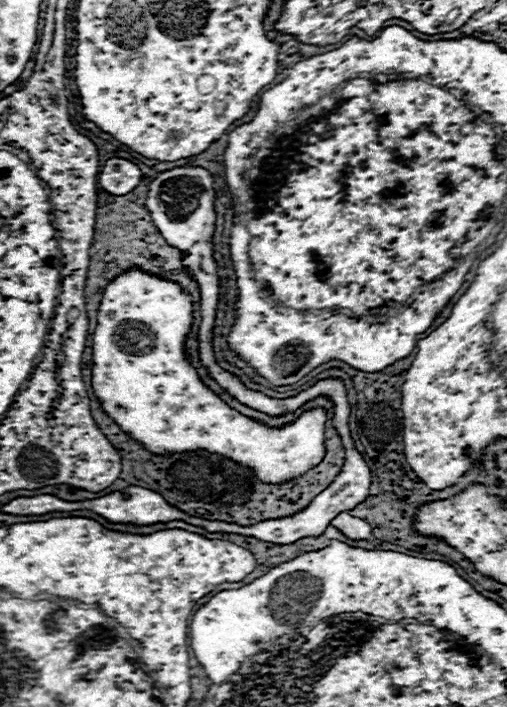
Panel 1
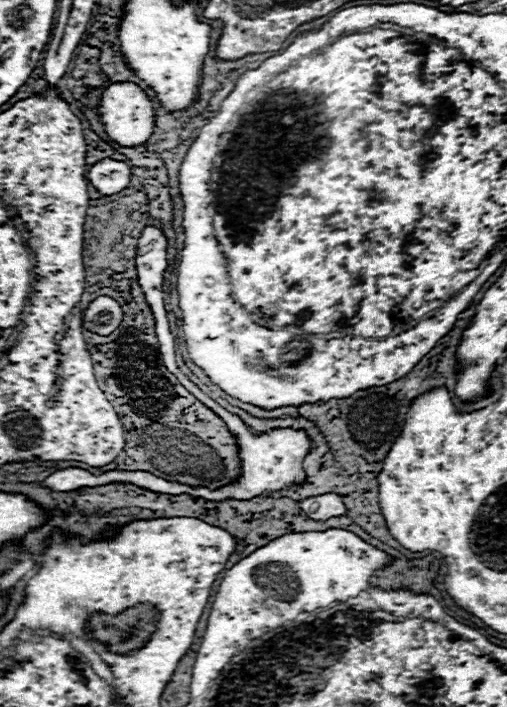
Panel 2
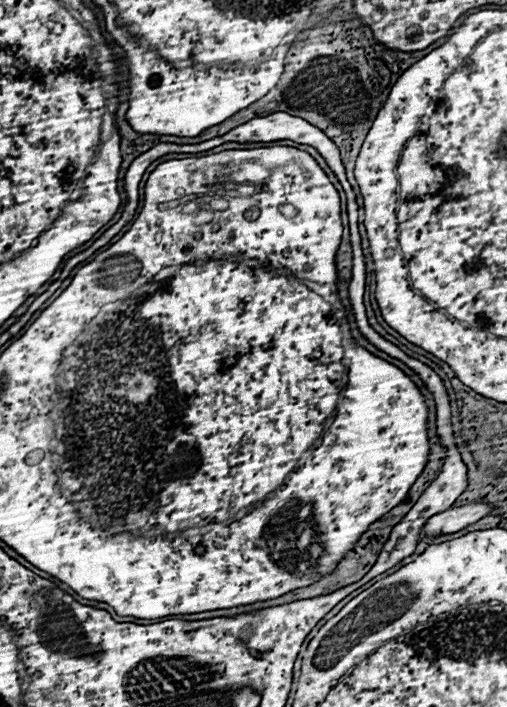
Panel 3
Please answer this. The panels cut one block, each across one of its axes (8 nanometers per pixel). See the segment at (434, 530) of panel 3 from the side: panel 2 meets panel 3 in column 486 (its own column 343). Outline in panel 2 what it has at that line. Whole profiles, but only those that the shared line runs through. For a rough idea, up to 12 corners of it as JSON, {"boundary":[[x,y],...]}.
{"boundary":[[338,494],[310,496],[298,502],[312,520],[344,516]]}

